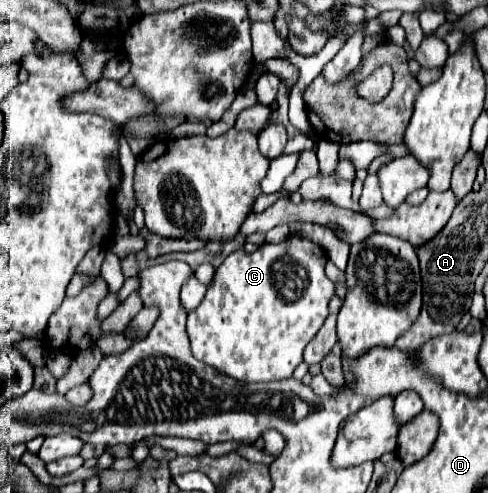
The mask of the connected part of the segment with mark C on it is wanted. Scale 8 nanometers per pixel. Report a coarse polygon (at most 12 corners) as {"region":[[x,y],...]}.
{"region":[[230,253],[188,313],[192,355],[292,377],[328,317],[328,255]]}

